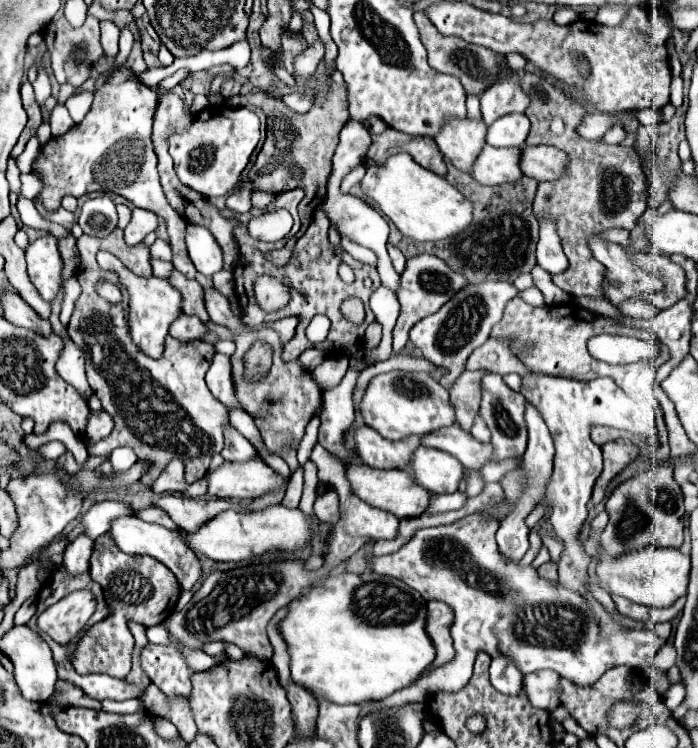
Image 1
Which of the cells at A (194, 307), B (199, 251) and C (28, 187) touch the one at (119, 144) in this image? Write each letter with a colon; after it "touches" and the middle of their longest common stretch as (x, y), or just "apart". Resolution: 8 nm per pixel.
A: touches (183, 273)
B: touches (187, 250)
C: touches (41, 182)

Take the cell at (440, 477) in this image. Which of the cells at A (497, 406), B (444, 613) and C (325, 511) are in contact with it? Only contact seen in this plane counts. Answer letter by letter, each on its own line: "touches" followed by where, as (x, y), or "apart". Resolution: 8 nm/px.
A: apart
B: apart
C: apart

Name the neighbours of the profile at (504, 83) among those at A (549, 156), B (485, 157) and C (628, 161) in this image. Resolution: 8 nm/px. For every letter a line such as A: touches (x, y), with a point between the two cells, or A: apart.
A: apart
B: apart
C: touches (525, 91)

